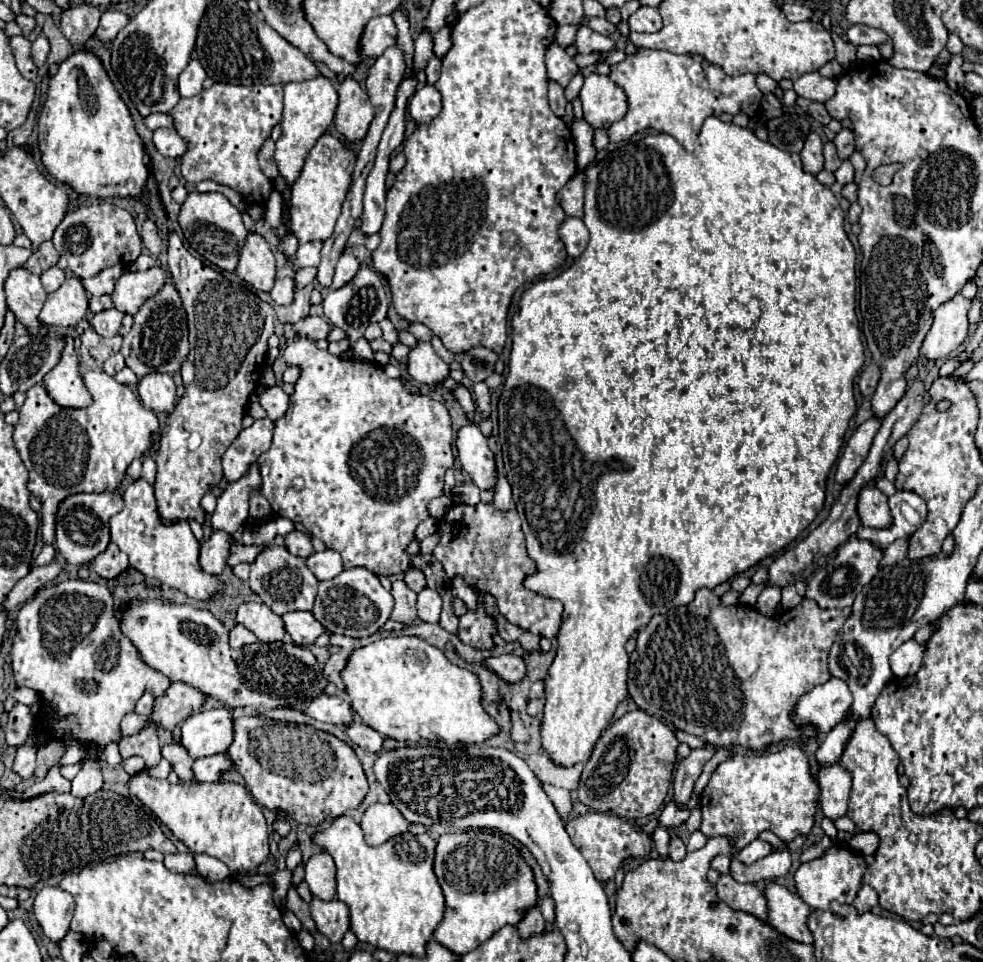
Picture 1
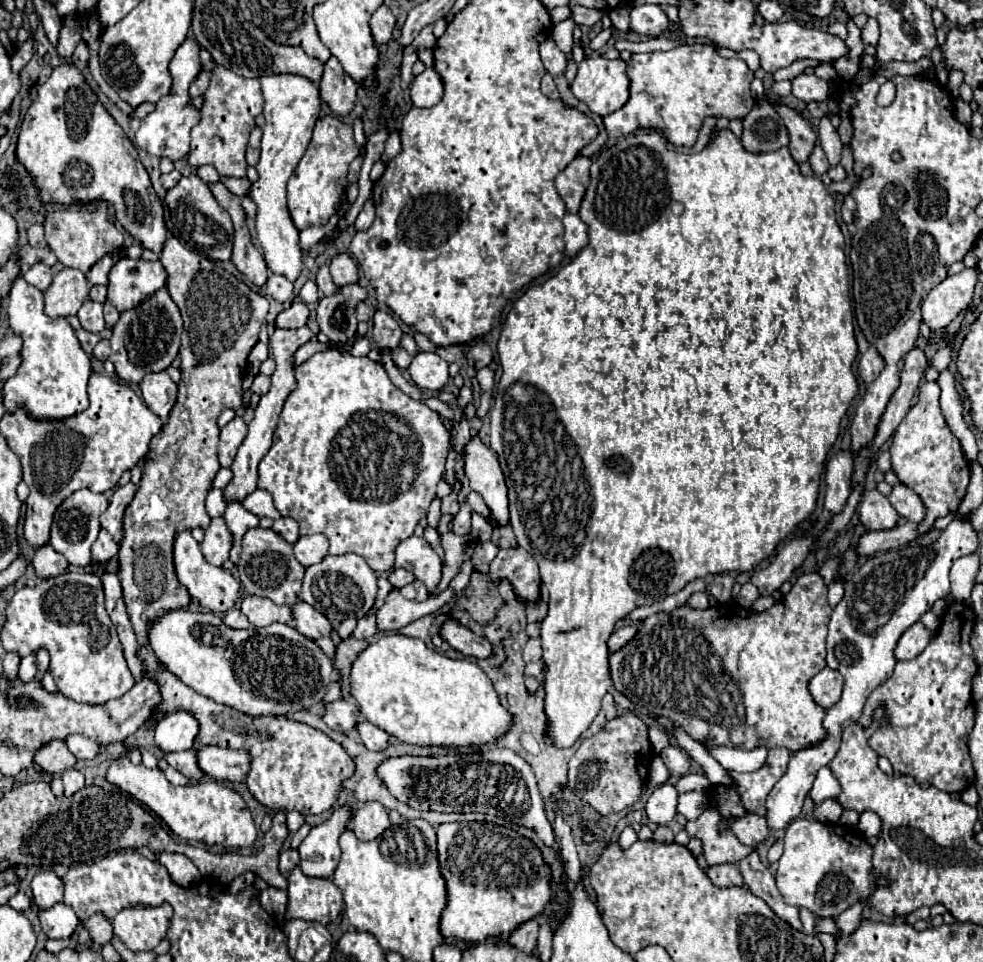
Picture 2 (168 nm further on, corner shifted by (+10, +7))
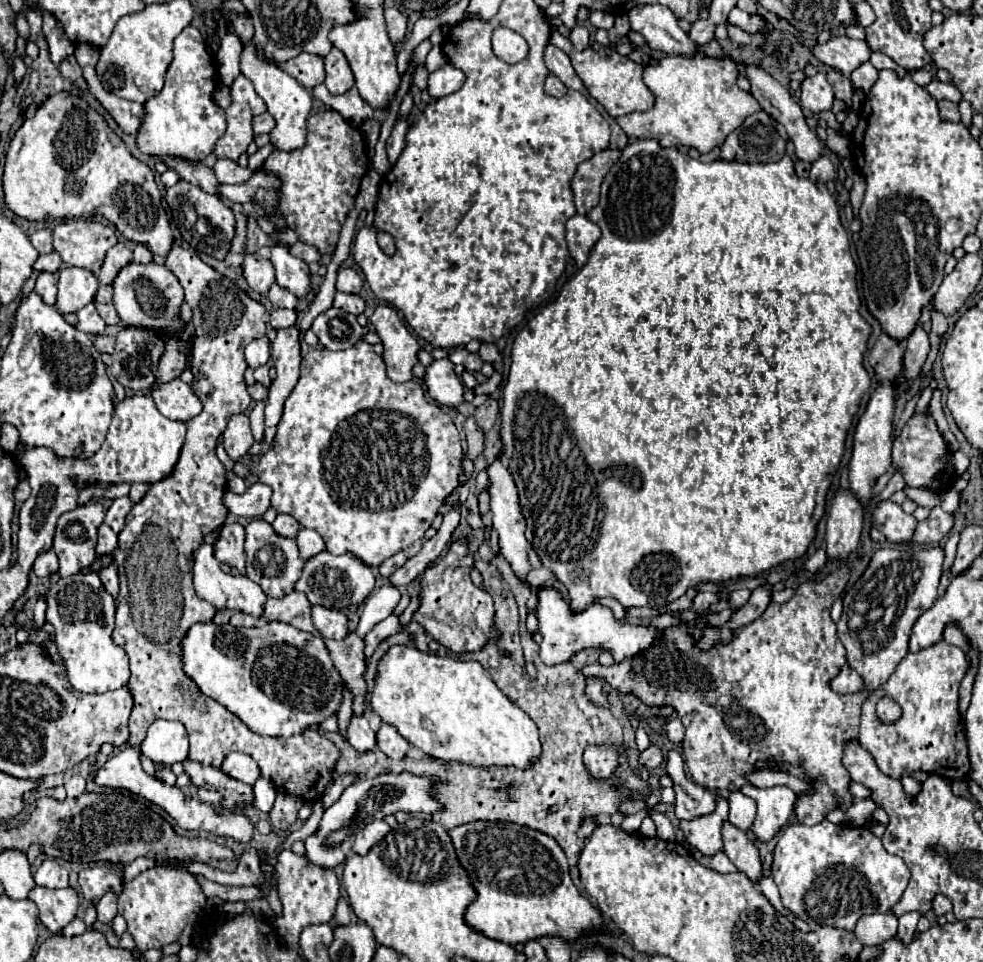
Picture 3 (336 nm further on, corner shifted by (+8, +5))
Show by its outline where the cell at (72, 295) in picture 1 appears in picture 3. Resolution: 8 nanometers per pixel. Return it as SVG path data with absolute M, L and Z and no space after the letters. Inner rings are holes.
M79 267L61 269L59 293L57 293L57 303L55 303L57 311L63 315L77 313L87 303L93 301L97 287L99 287L99 281L91 271L79 269Z

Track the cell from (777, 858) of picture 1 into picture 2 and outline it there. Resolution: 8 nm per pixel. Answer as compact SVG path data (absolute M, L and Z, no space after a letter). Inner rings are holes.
M707 807L699 815L699 819L687 821L685 825L685 831L691 839L701 839L703 855L709 865L737 863L753 851L751 847L741 845L741 841L737 841L731 829L721 831L719 829L721 821L723 821L723 815L717 809Z

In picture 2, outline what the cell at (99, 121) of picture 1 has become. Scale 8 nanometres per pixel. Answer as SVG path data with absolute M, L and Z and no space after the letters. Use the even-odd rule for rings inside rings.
M75 65L55 67L39 87L37 99L23 117L15 157L33 177L43 203L109 201L115 207L115 219L121 227L145 249L161 253L167 237L161 199L151 187L149 173L141 165L137 149L99 103Z

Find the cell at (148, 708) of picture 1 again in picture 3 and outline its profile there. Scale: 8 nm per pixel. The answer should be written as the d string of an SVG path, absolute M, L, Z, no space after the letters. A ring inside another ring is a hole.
M105 567L101 573L99 573L99 577L101 577L101 581L103 581L103 585L105 585L105 589L109 591L109 595L113 597L113 599L117 599L117 595L119 595L119 575L117 575L117 567Z

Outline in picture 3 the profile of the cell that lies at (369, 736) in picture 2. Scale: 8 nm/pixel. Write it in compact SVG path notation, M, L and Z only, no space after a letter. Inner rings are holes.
M381 725L377 731L377 747L391 759L401 759L405 757L409 743L399 735L399 731L391 725Z

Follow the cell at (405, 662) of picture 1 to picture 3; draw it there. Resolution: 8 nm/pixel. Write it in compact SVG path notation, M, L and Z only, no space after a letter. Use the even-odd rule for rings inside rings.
M393 645L385 651L377 665L375 687L371 693L371 709L389 725L393 725L403 739L423 753L443 759L461 761L477 767L491 765L515 765L527 767L541 753L539 731L525 711L515 707L501 689L493 683L491 675L477 661L455 661L451 657L439 657L423 653L415 647Z

